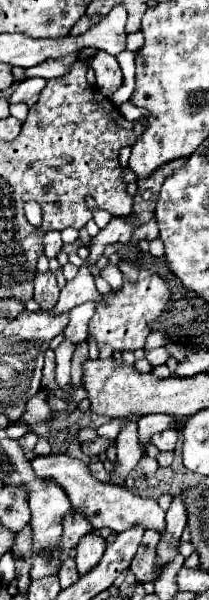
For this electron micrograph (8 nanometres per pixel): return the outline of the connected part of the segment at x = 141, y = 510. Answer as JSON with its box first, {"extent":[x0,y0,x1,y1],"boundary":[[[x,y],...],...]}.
{"extent":[33,454,165,532],"boundary":[[[51,454],[51,456],[35,456],[33,468],[39,472],[41,478],[51,478],[67,492],[75,510],[83,512],[93,528],[111,528],[113,532],[123,532],[133,524],[145,524],[145,528],[163,532],[165,530],[165,512],[159,508],[157,500],[141,498],[139,494],[131,492],[129,488],[121,488],[115,484],[99,482],[93,474],[89,464],[79,458],[71,458],[67,454]]]}

